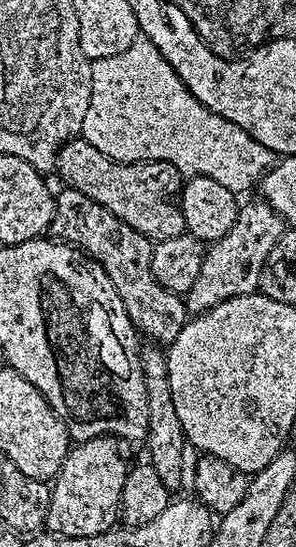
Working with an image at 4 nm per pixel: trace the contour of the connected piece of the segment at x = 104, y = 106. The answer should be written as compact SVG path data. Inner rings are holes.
M146 39L134 41L129 51L121 55L91 62L91 102L81 137L112 162L164 161L174 167L176 174L195 177L200 173L203 179L210 179L232 191L238 190L251 164L259 165L273 157L271 150L258 145L245 131L209 112L183 86L171 64Z

